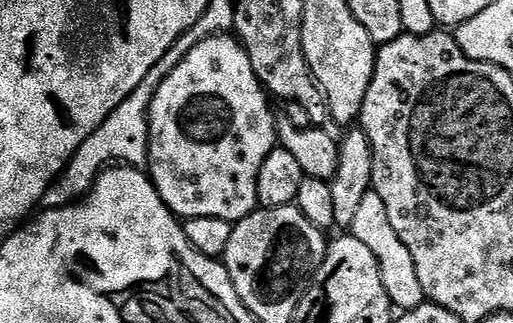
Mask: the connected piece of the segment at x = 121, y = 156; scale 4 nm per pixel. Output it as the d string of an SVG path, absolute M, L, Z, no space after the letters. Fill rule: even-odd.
M167 60L159 61L150 71L150 75L146 75L144 82L104 120L102 127L98 127L98 131L94 131L94 135L90 135L86 143L78 147L68 166L42 195L40 205L44 209L60 209L63 205L70 205L87 197L97 177L113 163L124 167L147 166L148 105L152 102L154 91L162 83L162 79L166 79L169 68Z

